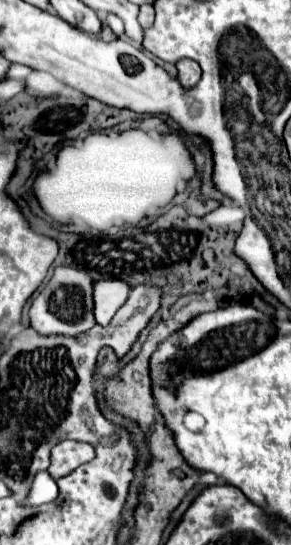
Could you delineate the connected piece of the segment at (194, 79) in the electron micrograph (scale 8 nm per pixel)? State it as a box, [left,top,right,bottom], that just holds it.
[176,60,202,88]

